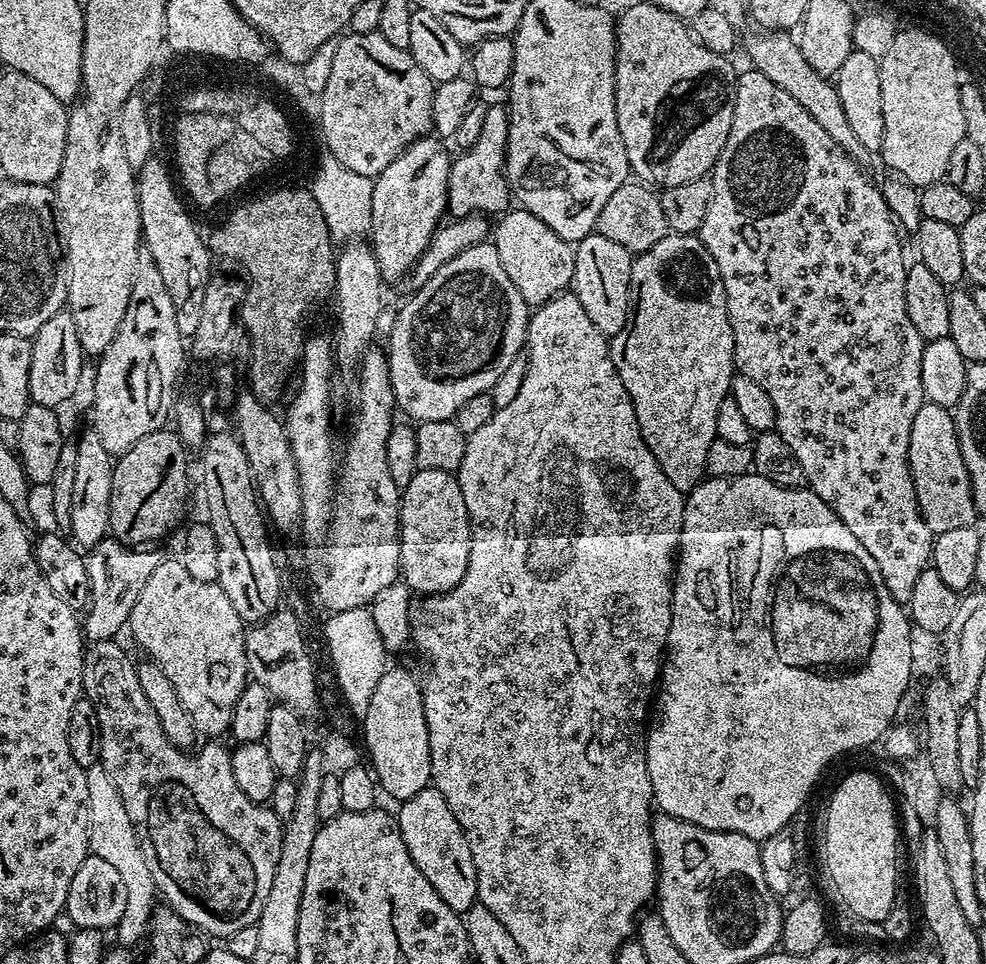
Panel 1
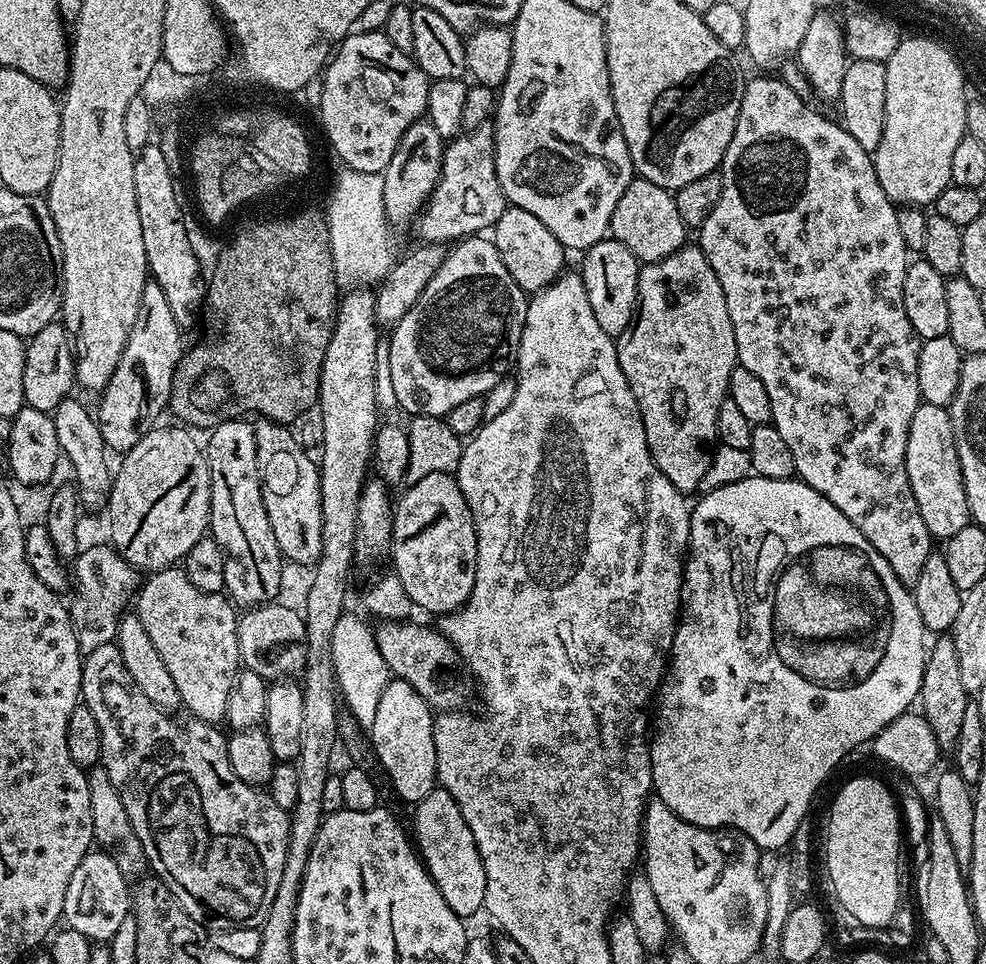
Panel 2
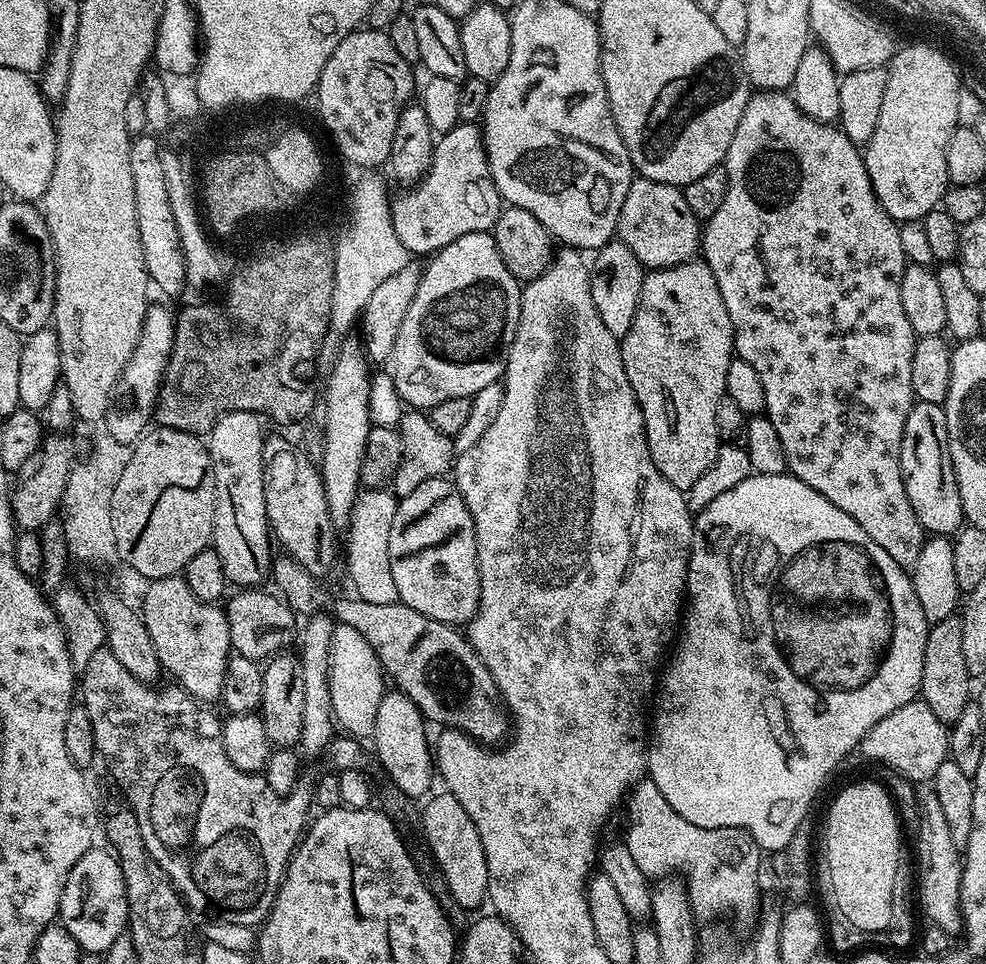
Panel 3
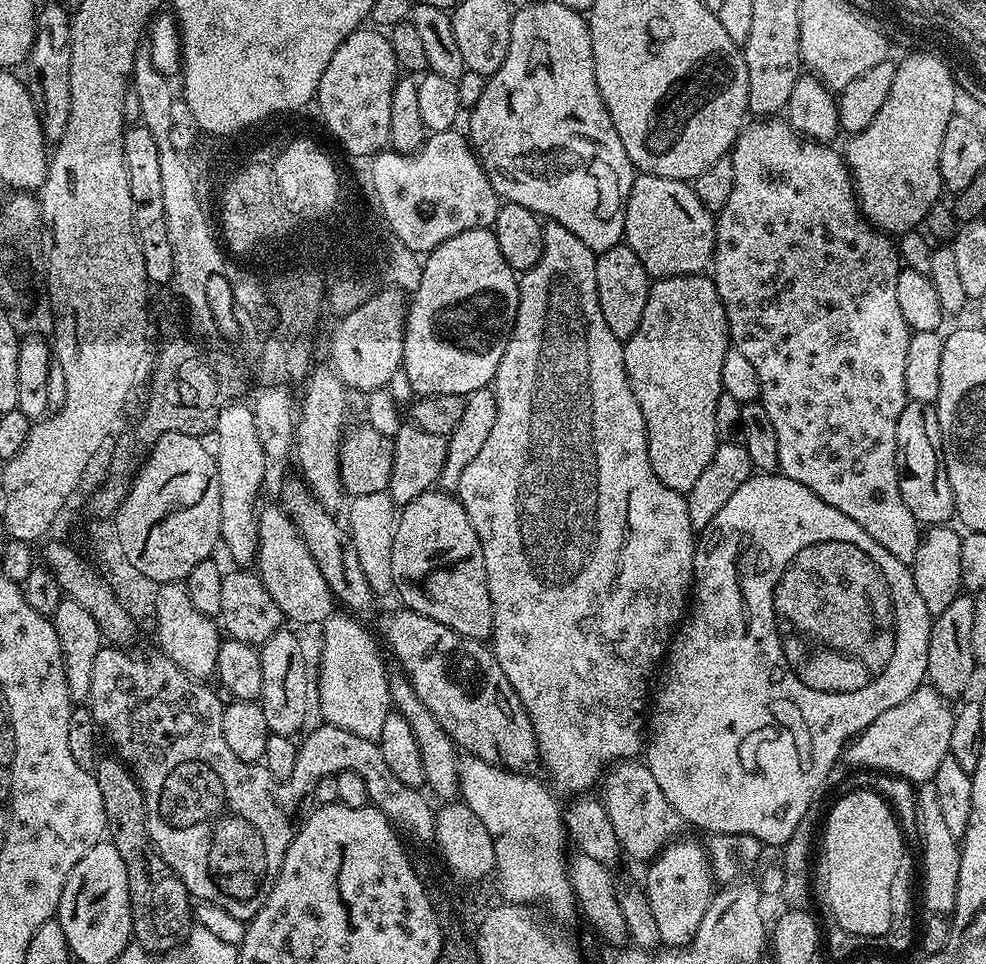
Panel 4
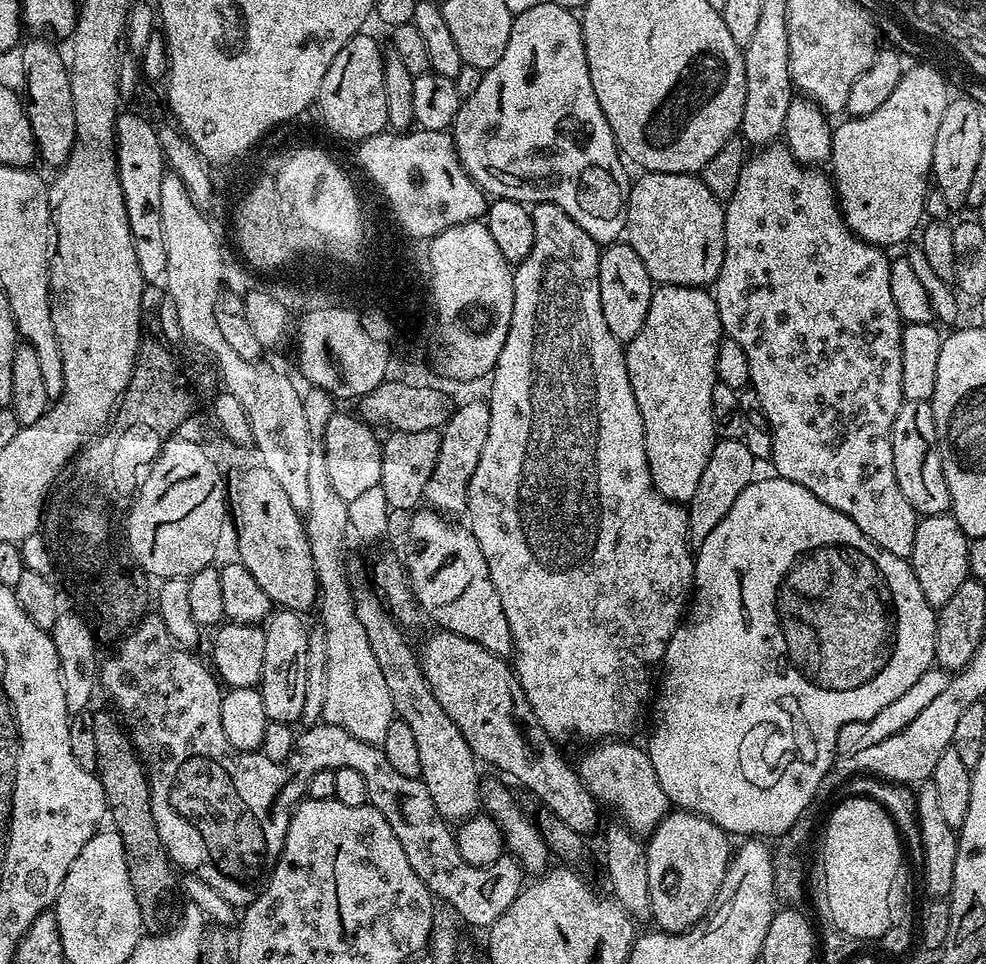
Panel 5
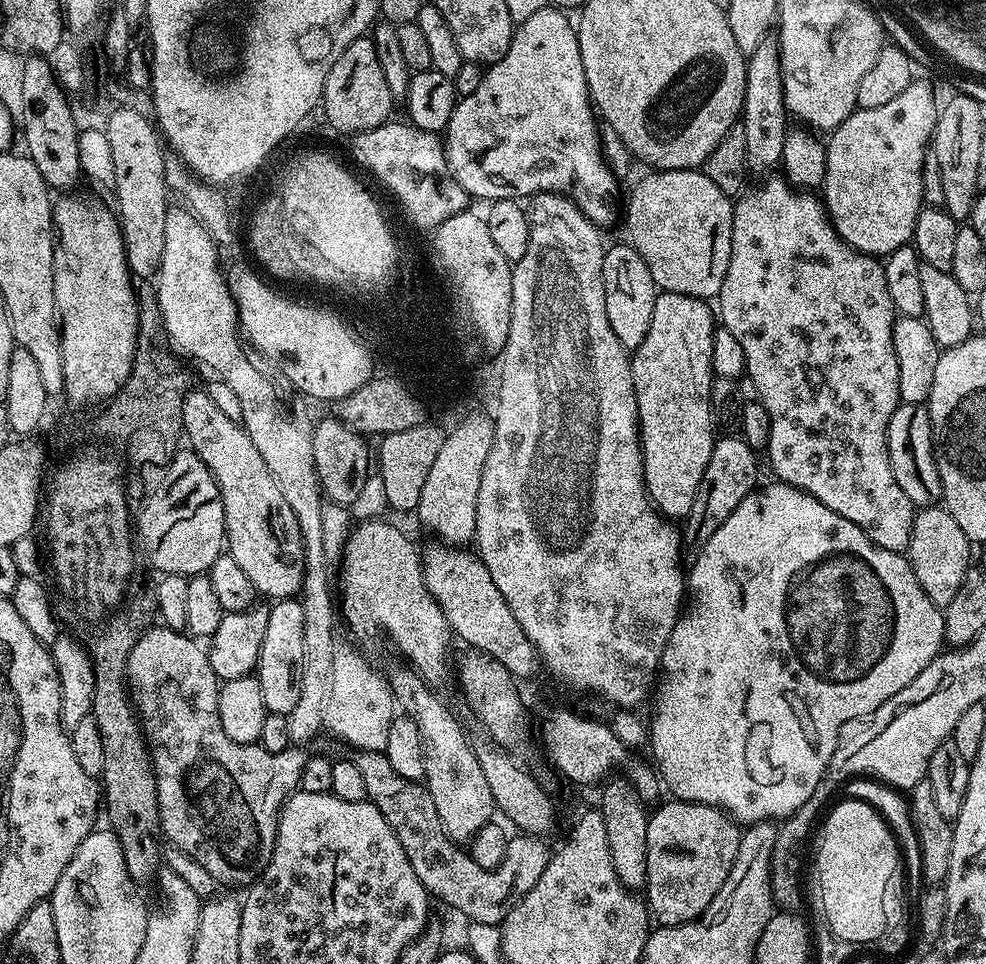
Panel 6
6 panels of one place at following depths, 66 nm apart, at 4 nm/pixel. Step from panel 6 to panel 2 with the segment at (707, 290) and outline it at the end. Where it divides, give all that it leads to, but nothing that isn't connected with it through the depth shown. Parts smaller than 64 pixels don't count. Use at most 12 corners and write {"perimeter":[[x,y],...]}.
{"perimeter":[[632,179],[611,239],[649,264],[685,247],[675,195]]}

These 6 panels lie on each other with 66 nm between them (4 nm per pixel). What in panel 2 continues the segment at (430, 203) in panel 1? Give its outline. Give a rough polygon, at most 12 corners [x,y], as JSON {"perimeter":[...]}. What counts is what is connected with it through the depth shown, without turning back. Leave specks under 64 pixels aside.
{"perimeter":[[427,119],[406,130],[384,171],[389,225],[423,212],[446,142]]}

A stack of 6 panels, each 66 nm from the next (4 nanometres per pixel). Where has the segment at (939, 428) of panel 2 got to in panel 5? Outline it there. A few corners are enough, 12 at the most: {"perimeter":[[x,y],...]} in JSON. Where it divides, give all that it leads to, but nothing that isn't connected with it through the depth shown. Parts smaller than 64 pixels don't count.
{"perimeter":[[932,405],[894,418],[898,490],[921,517],[951,509]]}

